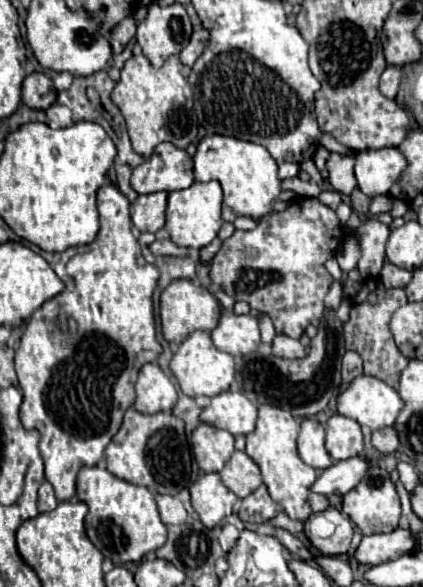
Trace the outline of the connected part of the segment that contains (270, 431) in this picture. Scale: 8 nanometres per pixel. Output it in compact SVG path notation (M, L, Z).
M260 404L258 406L258 422L254 432L246 436L246 454L258 464L262 472L262 480L268 486L270 496L278 502L278 506L294 520L306 520L310 514L322 512L328 508L328 500L320 494L310 492L310 486L316 480L316 470L304 464L296 452L300 424L298 420L278 406Z

